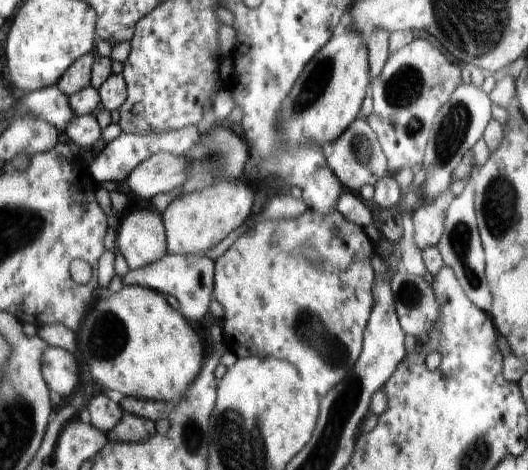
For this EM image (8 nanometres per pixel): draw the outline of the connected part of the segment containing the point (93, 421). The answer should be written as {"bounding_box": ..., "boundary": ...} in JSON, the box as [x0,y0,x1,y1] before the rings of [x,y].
{"bounding_box":[86,392,124,434],"boundary":[[[105,392],[92,397],[86,408],[90,424],[104,434],[121,421],[124,411],[118,404],[117,397]]]}

